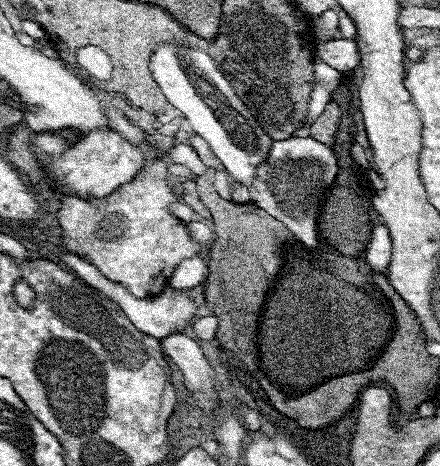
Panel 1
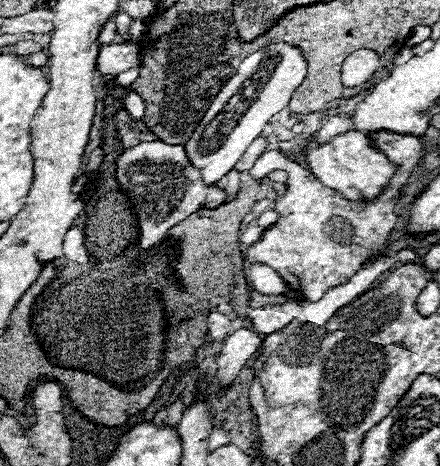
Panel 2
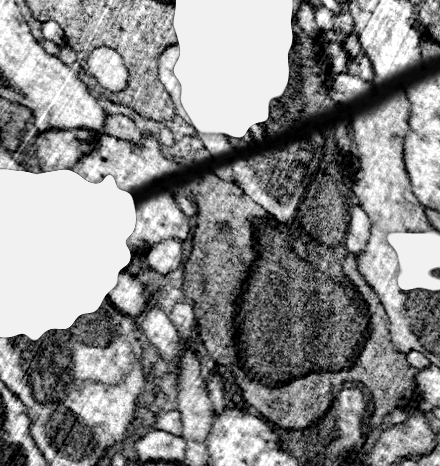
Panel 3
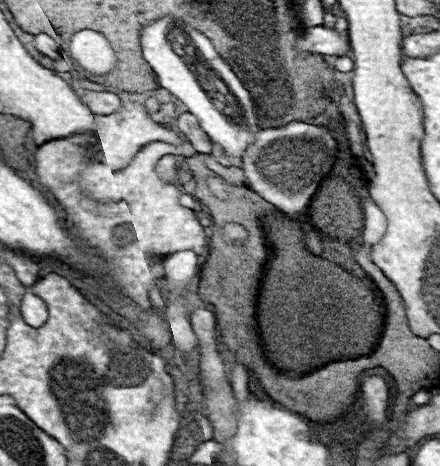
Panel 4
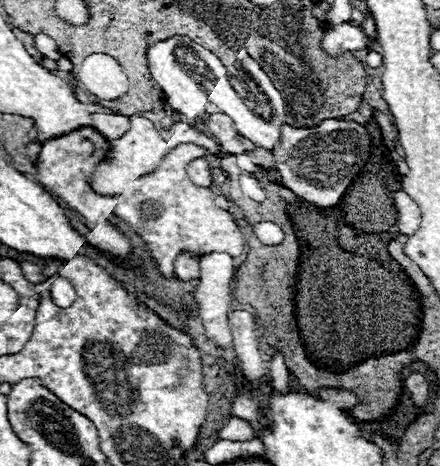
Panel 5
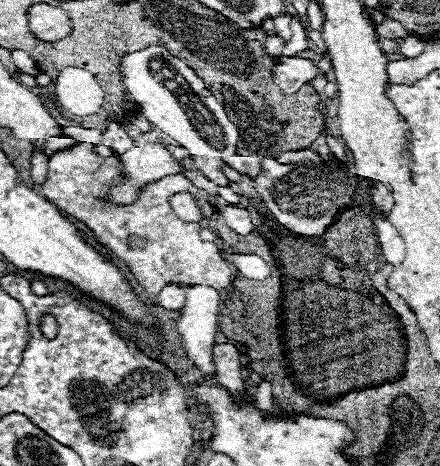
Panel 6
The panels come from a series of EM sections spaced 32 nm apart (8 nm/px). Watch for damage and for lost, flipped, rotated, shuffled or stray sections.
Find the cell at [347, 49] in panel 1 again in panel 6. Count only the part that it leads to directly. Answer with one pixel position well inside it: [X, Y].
[289, 74]

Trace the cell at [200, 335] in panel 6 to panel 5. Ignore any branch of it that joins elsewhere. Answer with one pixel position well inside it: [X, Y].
[213, 295]

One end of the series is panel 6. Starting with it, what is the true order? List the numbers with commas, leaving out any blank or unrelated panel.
6, 5, 4, 3, 2, 1

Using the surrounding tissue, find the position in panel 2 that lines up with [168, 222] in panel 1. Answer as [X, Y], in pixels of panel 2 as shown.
[286, 226]

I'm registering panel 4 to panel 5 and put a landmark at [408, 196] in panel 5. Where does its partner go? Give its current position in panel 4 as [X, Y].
[374, 202]

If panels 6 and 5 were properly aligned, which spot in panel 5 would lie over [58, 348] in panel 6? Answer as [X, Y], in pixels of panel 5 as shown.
[72, 314]

